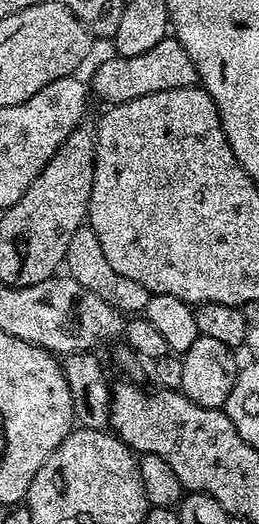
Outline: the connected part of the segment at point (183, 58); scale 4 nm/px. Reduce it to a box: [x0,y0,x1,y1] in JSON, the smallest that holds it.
[91,34,198,105]

